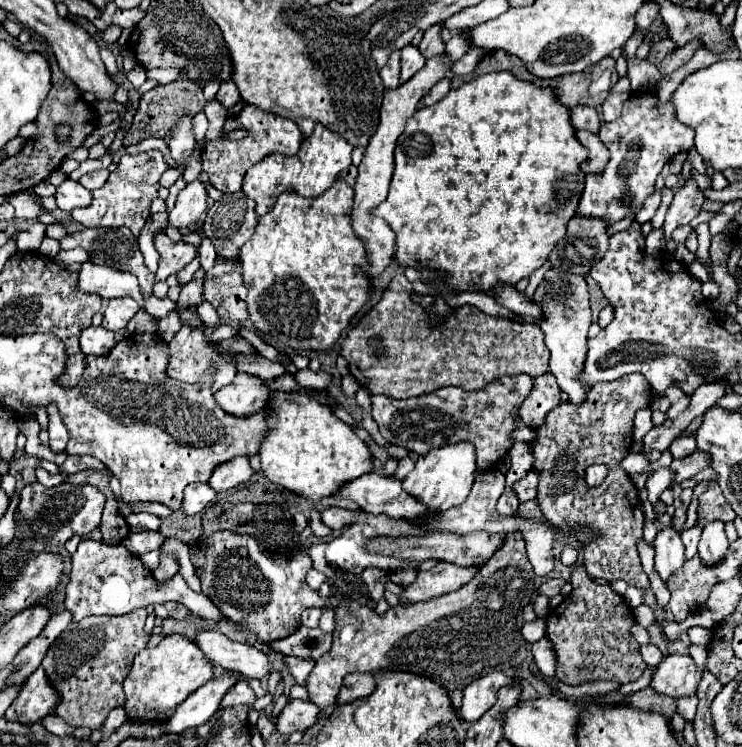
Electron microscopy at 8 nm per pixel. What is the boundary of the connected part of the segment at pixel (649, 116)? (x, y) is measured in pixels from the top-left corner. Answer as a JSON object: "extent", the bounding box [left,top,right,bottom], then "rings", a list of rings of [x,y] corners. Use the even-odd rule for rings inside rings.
{"extent":[577,91,695,225],"rings":[[[653,91],[631,95],[631,99],[623,103],[621,115],[611,123],[603,123],[599,129],[599,137],[611,151],[611,157],[601,175],[587,175],[577,213],[583,217],[601,217],[613,225],[623,219],[631,207],[633,211],[639,211],[643,201],[653,193],[653,185],[665,163],[681,149],[689,149],[693,145],[693,135],[695,131],[677,119],[673,103],[665,103],[661,109],[657,93]],[[625,195],[633,195],[629,207],[621,203]]]}

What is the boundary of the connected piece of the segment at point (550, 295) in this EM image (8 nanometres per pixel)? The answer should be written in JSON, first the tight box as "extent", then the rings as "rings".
{"extent":[533,269,591,403],"rings":[[[549,269],[539,283],[533,301],[545,311],[545,323],[539,323],[545,333],[545,347],[551,353],[549,369],[555,375],[561,391],[567,395],[571,403],[583,403],[589,389],[581,387],[577,377],[583,371],[585,355],[587,355],[587,331],[591,325],[591,309],[589,309],[589,287],[583,275],[573,275],[567,271]]]}

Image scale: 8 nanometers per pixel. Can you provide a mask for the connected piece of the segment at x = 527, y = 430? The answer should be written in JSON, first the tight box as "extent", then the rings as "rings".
{"extent":[511,421,535,443],"rings":[[[517,421],[517,425],[515,425],[515,429],[513,429],[513,433],[511,433],[511,441],[513,443],[527,443],[527,441],[531,441],[535,435],[533,435],[533,429],[531,427],[525,427],[525,423],[521,423],[521,421]]]}

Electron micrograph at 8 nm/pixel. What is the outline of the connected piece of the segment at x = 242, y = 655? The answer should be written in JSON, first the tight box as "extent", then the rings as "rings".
{"extent":[195,631,273,681],"rings":[[[199,631],[195,643],[211,663],[217,663],[225,669],[233,667],[233,671],[243,673],[247,679],[261,681],[273,669],[271,661],[261,649],[255,645],[229,641],[217,631]]]}

